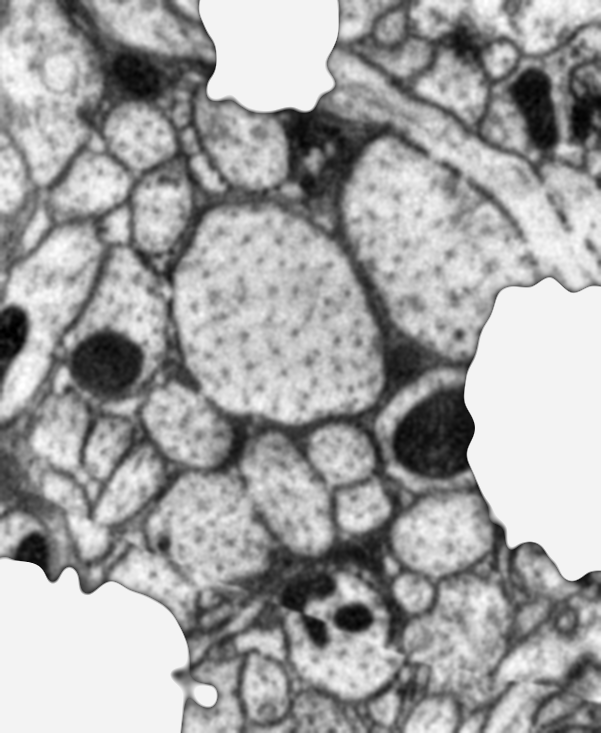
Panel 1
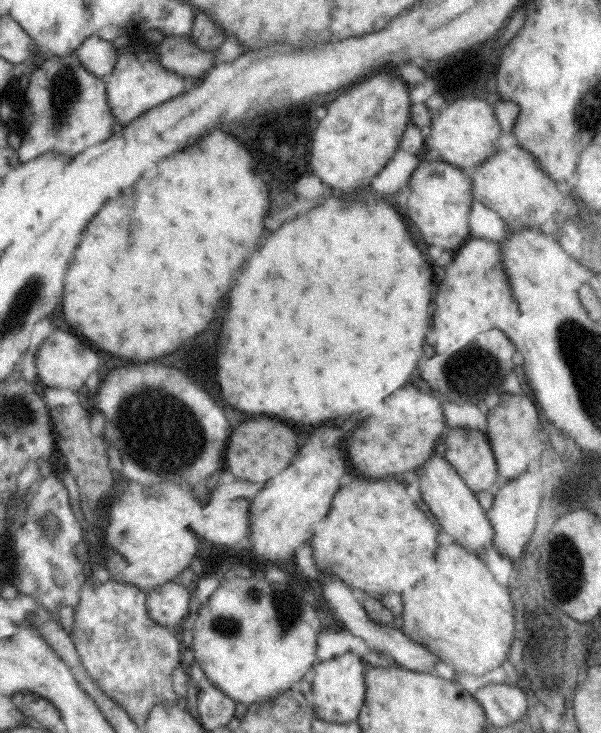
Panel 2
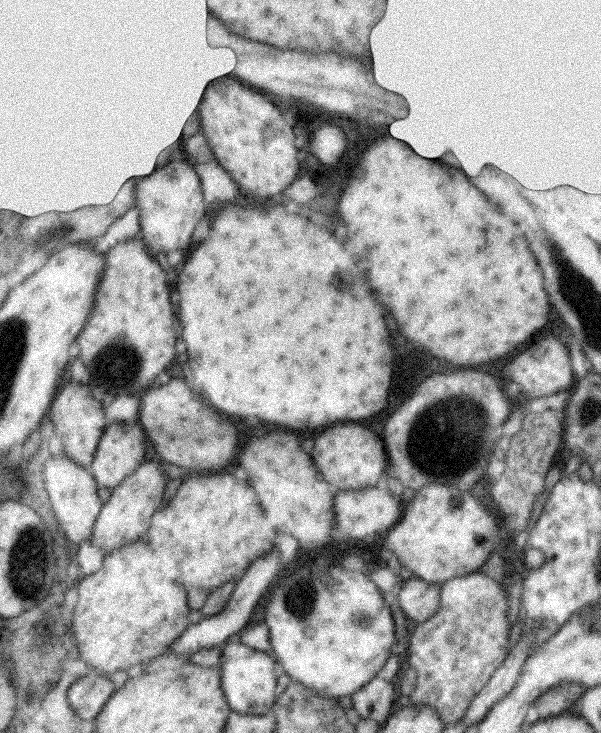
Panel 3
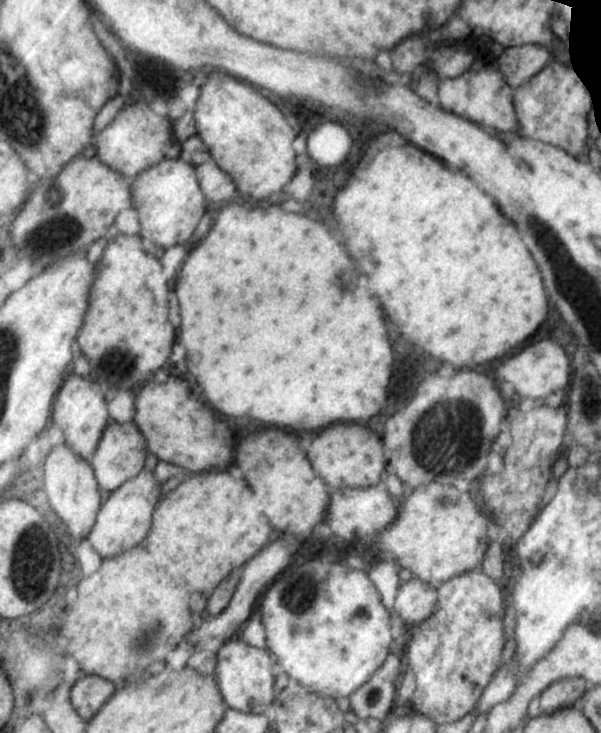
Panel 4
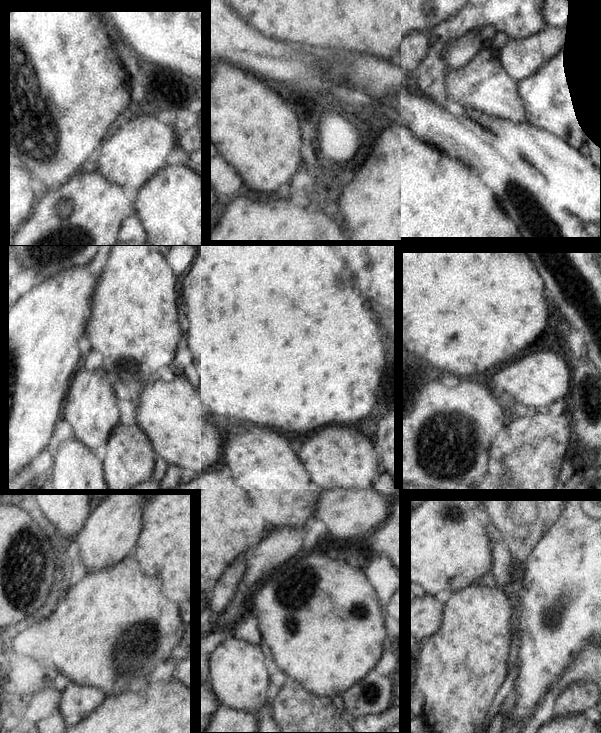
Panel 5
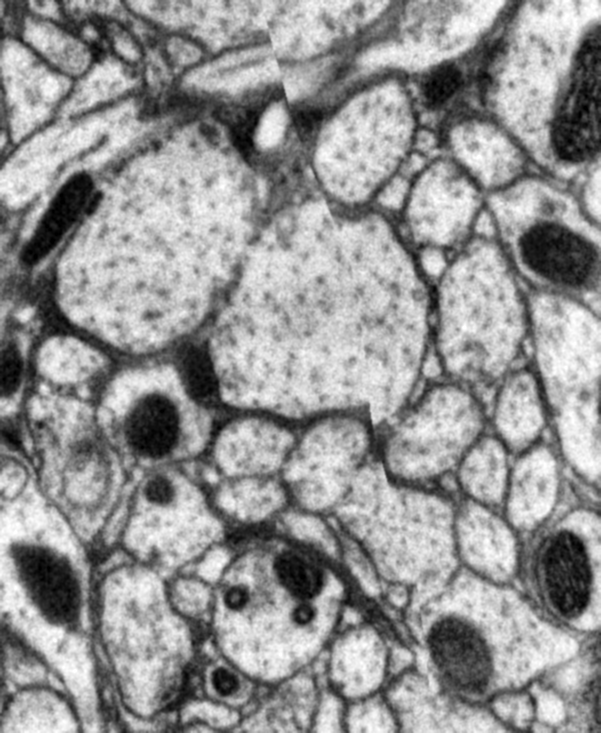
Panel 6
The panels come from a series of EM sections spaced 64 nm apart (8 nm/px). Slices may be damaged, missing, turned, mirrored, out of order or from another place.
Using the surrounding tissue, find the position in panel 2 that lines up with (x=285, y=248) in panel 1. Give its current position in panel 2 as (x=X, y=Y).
(x=315, y=246)

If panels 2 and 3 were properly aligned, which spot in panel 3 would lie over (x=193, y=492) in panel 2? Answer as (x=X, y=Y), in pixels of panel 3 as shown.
(x=418, y=498)

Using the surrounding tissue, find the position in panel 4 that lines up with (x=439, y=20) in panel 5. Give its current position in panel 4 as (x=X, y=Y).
(x=440, y=28)

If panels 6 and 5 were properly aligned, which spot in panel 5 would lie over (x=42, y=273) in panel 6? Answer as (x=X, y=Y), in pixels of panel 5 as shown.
(x=557, y=292)

